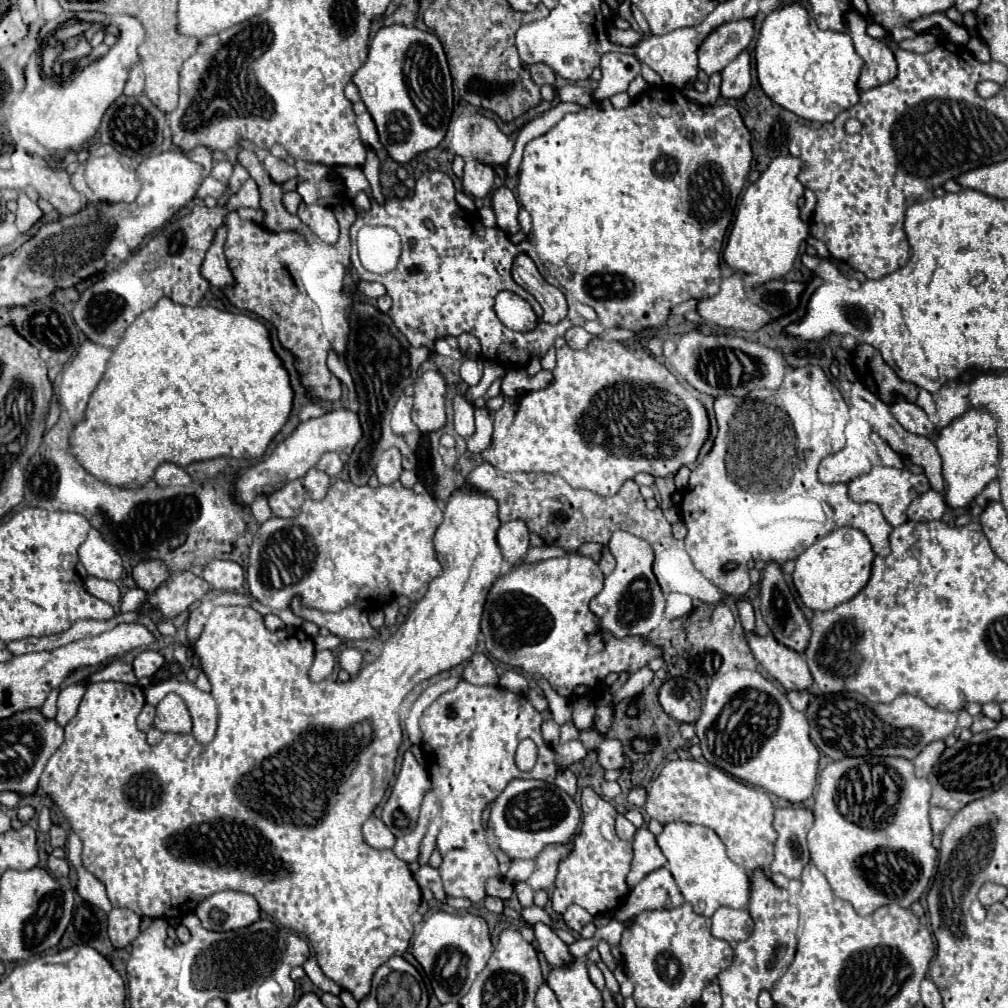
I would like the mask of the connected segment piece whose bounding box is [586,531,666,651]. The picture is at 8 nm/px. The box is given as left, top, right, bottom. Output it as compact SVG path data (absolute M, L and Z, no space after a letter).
M616 531L610 539L610 551L616 557L616 569L604 579L604 589L590 601L590 611L598 617L598 631L588 635L586 641L592 651L604 649L604 633L612 633L614 637L646 637L652 629L656 629L664 617L666 597L656 585L656 577L652 573L654 553L652 547L626 531Z

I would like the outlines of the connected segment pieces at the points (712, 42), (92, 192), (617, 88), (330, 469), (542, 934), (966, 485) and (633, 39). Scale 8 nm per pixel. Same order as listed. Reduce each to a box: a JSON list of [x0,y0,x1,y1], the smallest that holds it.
[[698,19,754,75],[72,145,140,203],[592,53,640,101],[316,453,344,477],[534,923,572,967],[936,409,998,509],[610,27,642,45]]

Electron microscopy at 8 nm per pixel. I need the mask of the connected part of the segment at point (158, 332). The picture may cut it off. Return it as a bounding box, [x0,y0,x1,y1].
[72,297,294,487]

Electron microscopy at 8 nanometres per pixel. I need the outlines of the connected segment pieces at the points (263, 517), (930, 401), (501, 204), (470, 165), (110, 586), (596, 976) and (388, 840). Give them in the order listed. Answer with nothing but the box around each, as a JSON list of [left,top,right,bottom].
[[250,495,272,525],[916,389,936,415],[492,187,520,235],[462,161,494,199],[84,577,120,605],[586,959,604,989],[364,817,396,849]]

